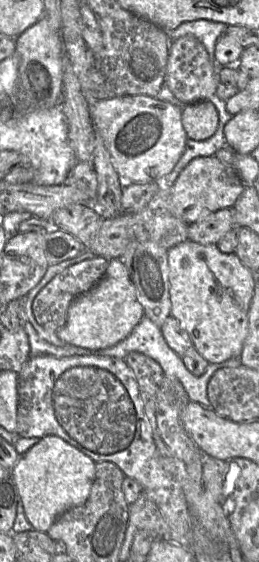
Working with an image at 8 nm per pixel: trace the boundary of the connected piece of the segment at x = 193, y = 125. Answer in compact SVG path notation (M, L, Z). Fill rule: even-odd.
M209 100L185 104L181 121L188 139L207 140L217 129L218 112Z

